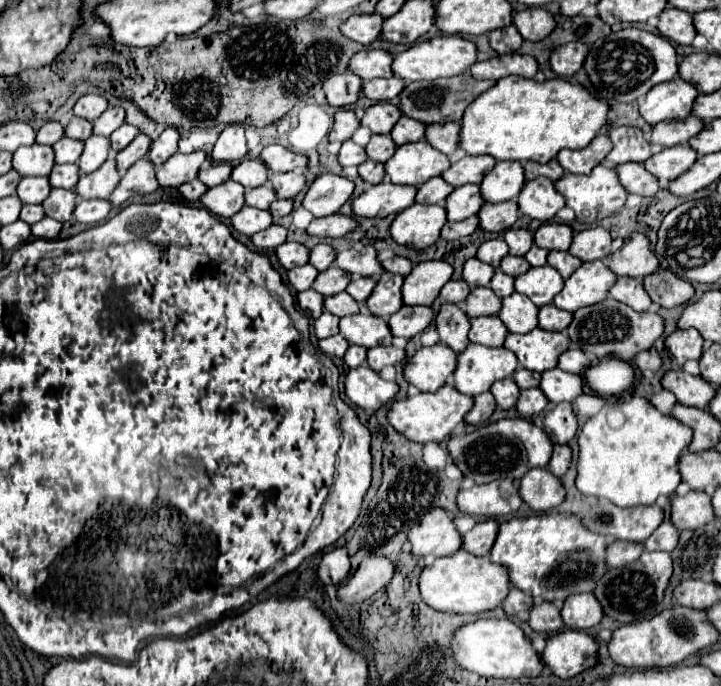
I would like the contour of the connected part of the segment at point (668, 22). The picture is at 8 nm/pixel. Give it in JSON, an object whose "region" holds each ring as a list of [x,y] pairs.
{"region":[[[666,7],[660,13],[660,21],[658,21],[658,31],[680,45],[690,45],[696,37],[696,27],[694,27],[694,19],[690,13],[680,11],[676,7]]]}

